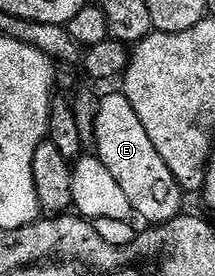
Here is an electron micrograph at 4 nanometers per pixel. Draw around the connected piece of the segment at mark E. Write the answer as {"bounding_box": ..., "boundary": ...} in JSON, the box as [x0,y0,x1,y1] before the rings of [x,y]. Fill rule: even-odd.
{"bounding_box":[94,92,186,223],"boundary":[[[122,92],[108,94],[97,101],[94,154],[114,179],[118,180],[133,211],[137,215],[140,213],[148,221],[145,223],[168,222],[181,213],[183,206],[180,205],[186,199],[185,191],[180,189],[178,180],[174,180],[170,168],[166,168],[162,156],[158,156],[158,148],[154,148],[150,136],[146,136],[142,120],[138,120],[134,108],[130,108],[130,100]]]}

